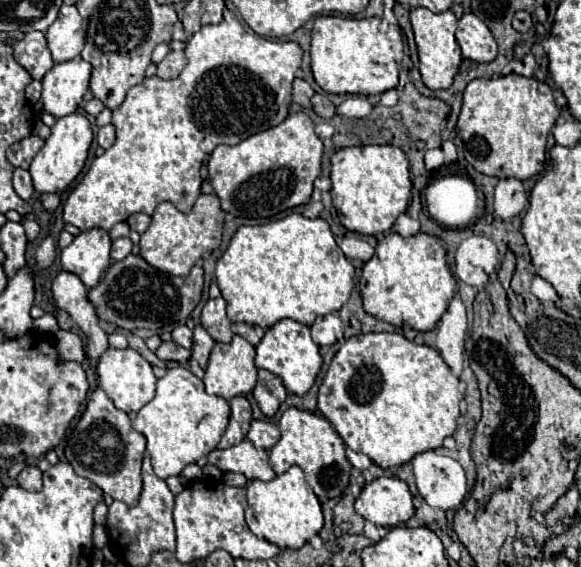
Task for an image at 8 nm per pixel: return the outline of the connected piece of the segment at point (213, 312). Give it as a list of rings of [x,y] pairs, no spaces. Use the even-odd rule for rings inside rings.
[[[222,297],[218,299],[210,299],[204,309],[202,309],[202,327],[210,333],[210,337],[214,341],[220,343],[230,343],[230,339],[234,337],[232,333],[232,323],[226,317],[226,301]]]

